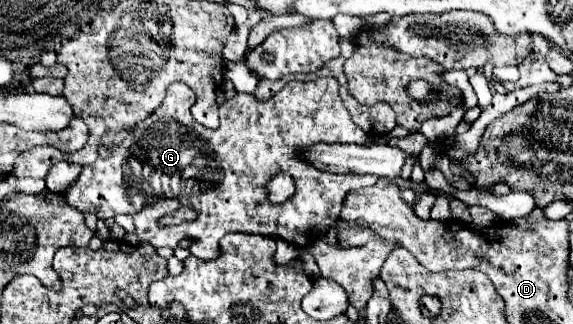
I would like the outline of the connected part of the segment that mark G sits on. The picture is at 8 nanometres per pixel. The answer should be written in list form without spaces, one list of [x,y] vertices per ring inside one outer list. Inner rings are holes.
[[[322,76],[314,82],[288,82],[276,96],[266,102],[256,100],[254,94],[240,94],[220,108],[220,128],[204,128],[198,124],[190,108],[194,104],[194,94],[186,86],[186,124],[174,122],[174,134],[156,134],[156,130],[136,128],[128,134],[122,144],[108,148],[108,158],[98,158],[94,164],[82,168],[78,180],[64,192],[64,200],[80,210],[82,214],[94,214],[100,220],[114,218],[118,214],[130,214],[140,230],[140,240],[150,242],[156,248],[168,246],[176,248],[182,240],[190,242],[192,254],[198,258],[216,258],[218,240],[232,232],[252,232],[280,236],[296,246],[308,246],[318,238],[318,230],[330,228],[336,224],[342,208],[342,200],[350,190],[360,190],[376,184],[376,176],[356,176],[356,174],[332,174],[316,170],[312,164],[302,160],[306,148],[314,144],[370,144],[372,138],[352,122],[350,112],[346,110],[340,92],[340,84],[332,76]],[[276,172],[288,172],[296,180],[294,196],[284,204],[270,204],[264,198],[264,186],[270,176]],[[180,206],[196,210],[198,218],[194,222],[184,222],[180,226],[160,226],[160,220]]]

